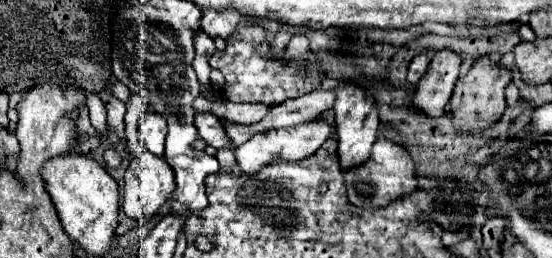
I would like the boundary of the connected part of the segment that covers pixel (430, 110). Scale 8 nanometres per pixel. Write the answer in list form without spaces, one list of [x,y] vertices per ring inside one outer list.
[[[450,50],[436,52],[424,78],[418,82],[412,106],[430,118],[442,116],[458,80],[460,64],[462,60],[458,54]]]

